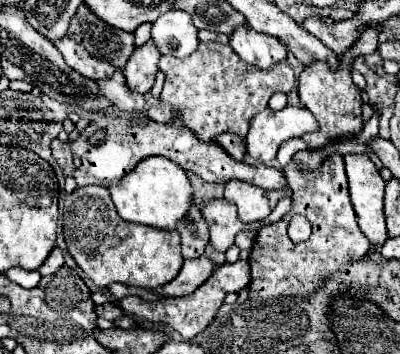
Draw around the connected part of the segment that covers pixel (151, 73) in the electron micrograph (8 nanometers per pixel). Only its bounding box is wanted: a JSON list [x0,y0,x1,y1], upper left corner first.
[123,40,161,94]

